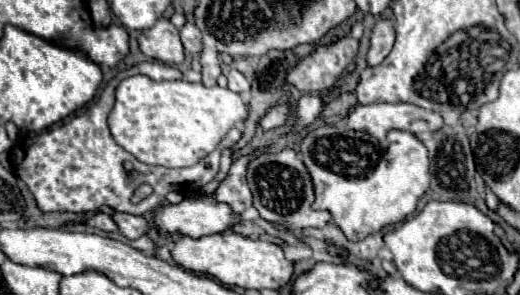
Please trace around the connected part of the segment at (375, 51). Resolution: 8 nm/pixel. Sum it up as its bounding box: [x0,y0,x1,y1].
[367,20,395,66]

